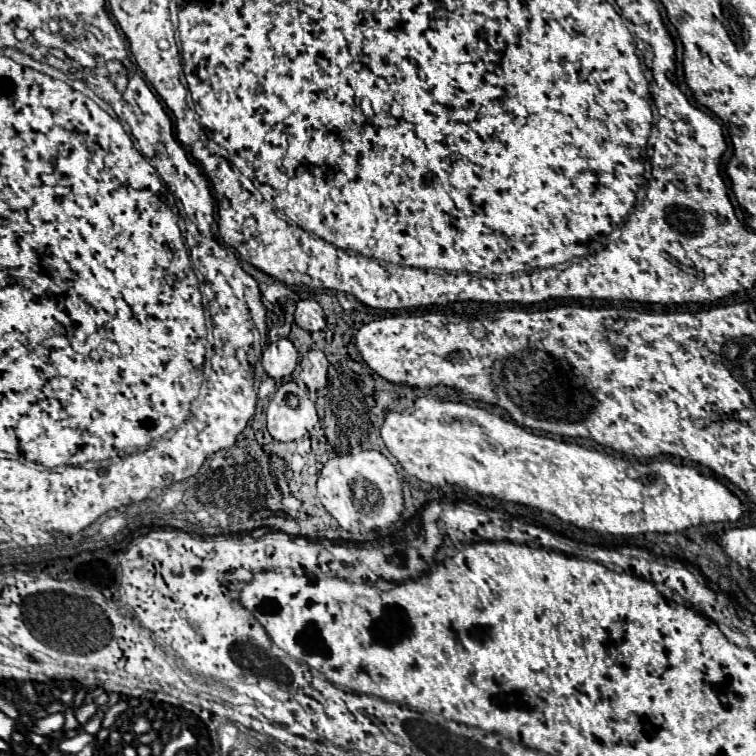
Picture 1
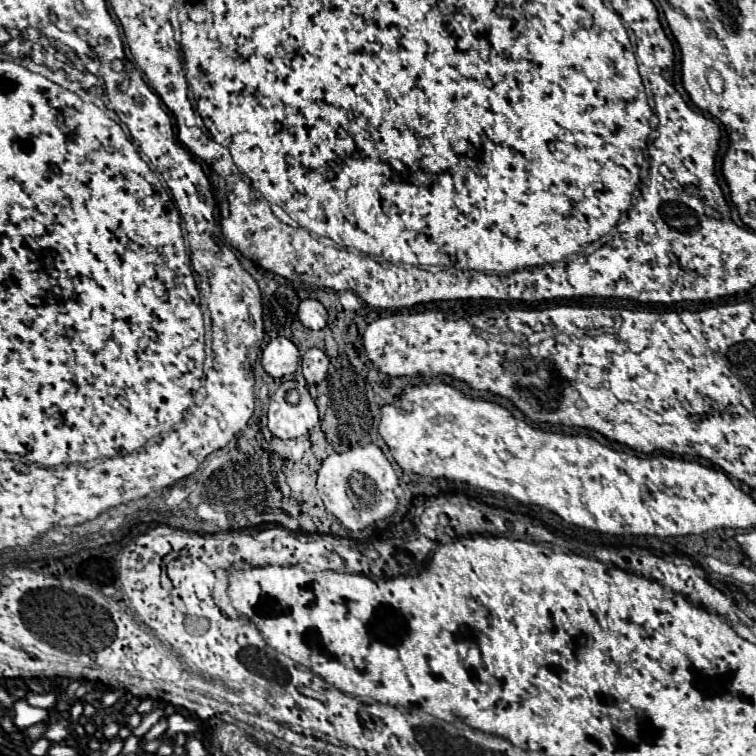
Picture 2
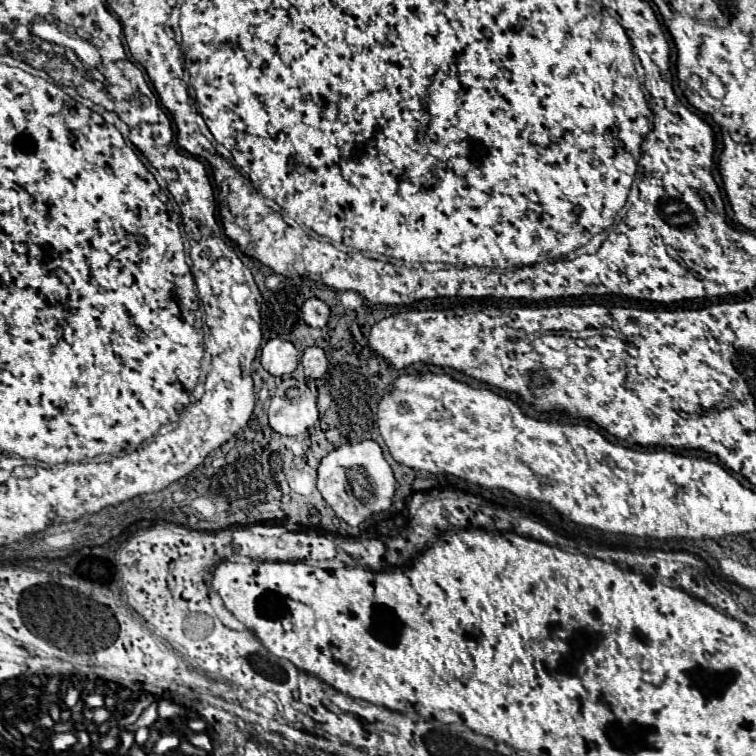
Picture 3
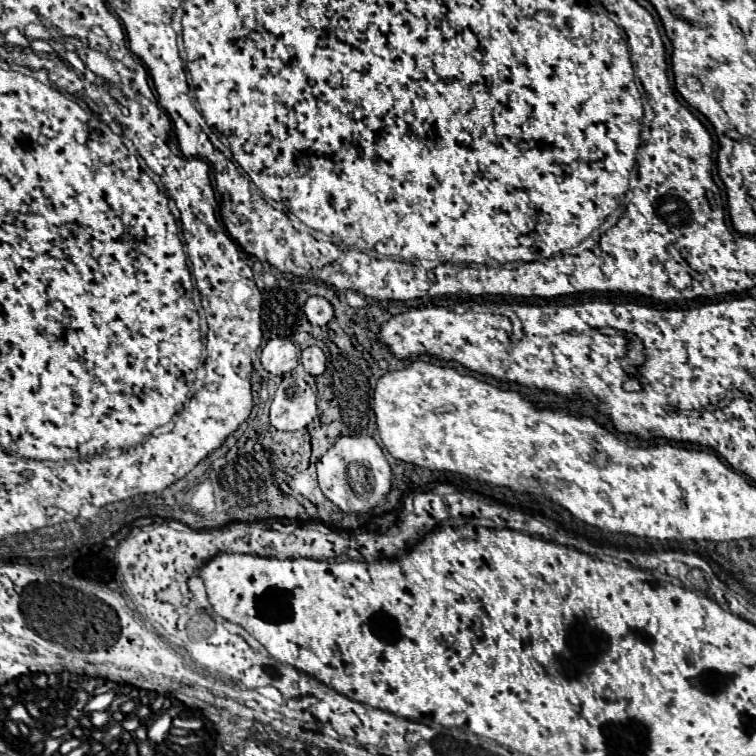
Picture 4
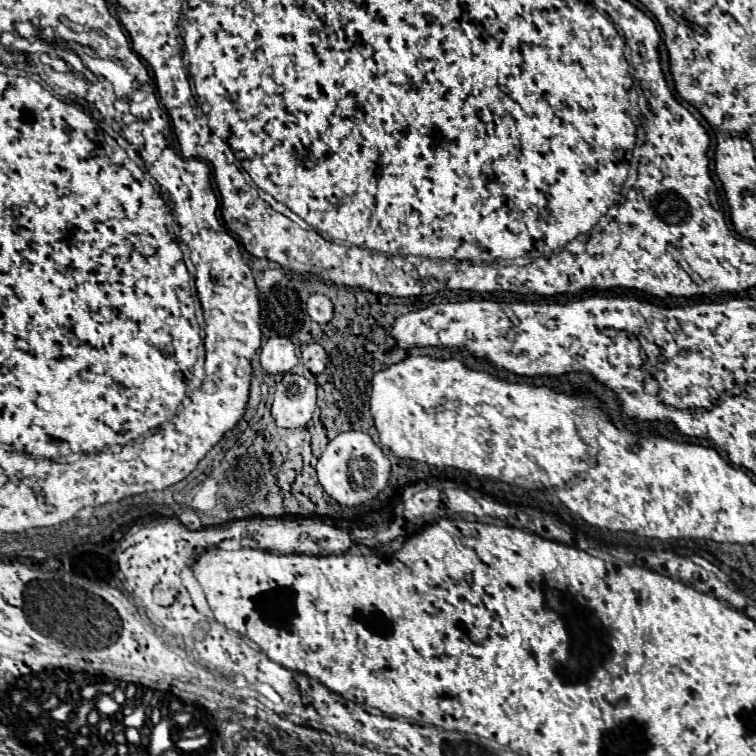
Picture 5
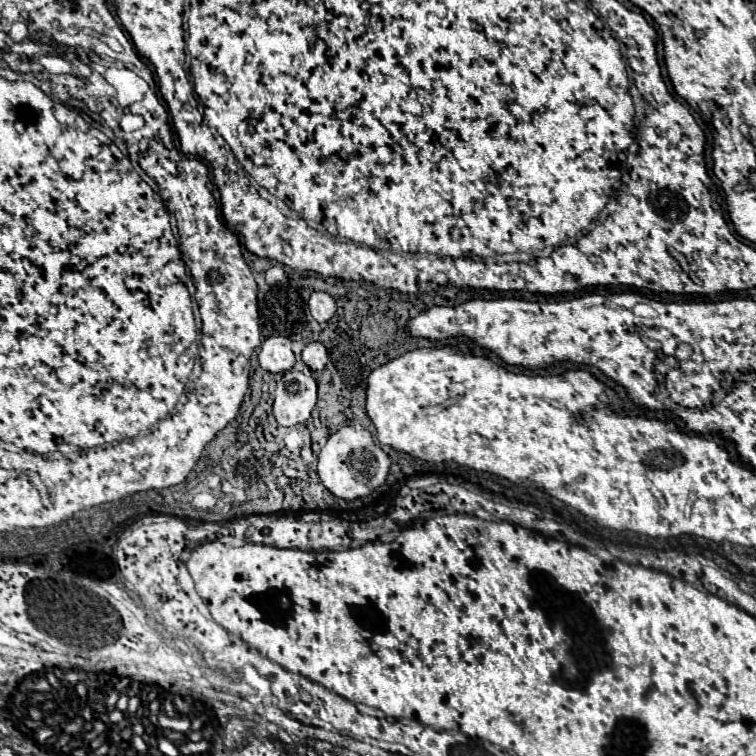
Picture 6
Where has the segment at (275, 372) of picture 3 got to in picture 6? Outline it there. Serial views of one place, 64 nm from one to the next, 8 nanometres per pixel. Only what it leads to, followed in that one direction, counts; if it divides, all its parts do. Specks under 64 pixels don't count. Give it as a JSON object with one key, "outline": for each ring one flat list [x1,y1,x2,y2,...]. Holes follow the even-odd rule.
{"outline":[[270,336,262,342,258,362,268,372,286,372,294,366,292,342,284,336]]}

